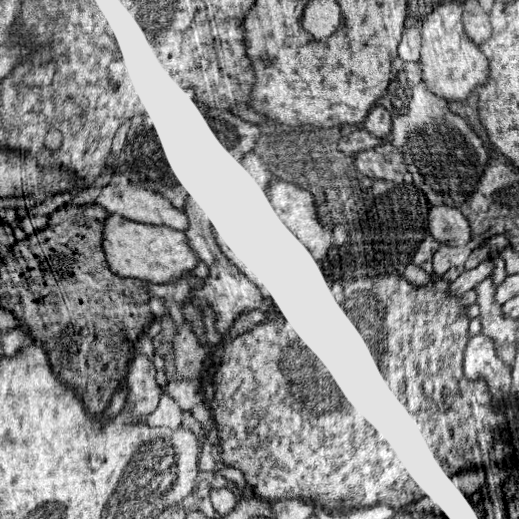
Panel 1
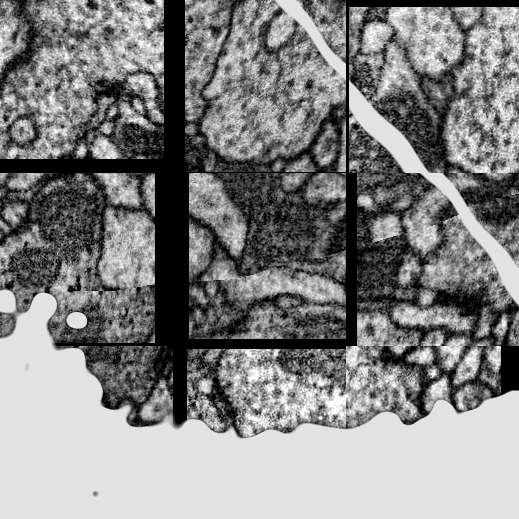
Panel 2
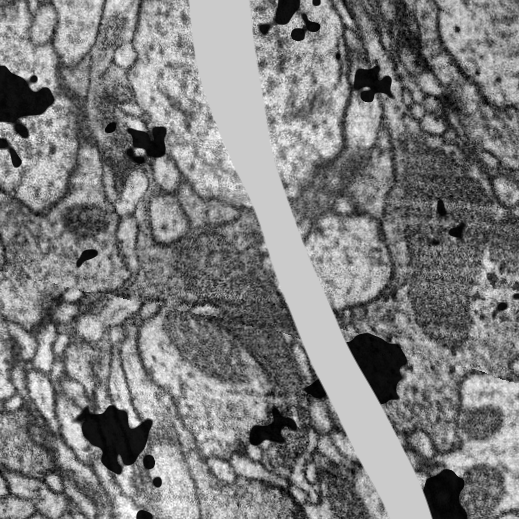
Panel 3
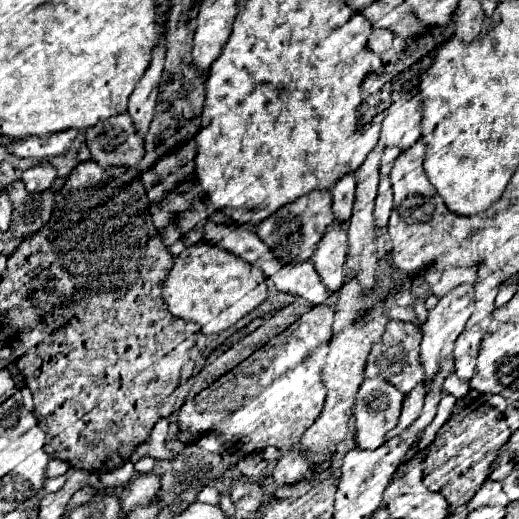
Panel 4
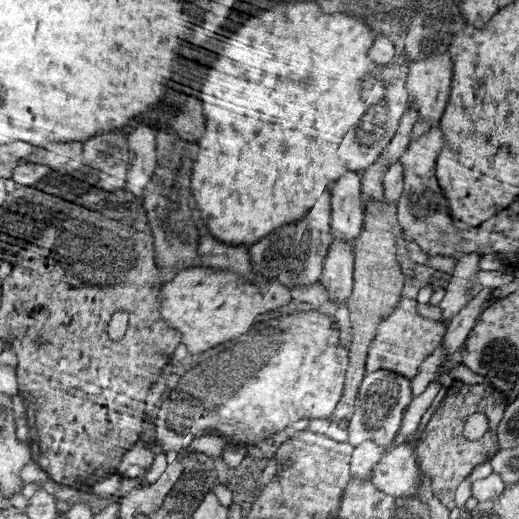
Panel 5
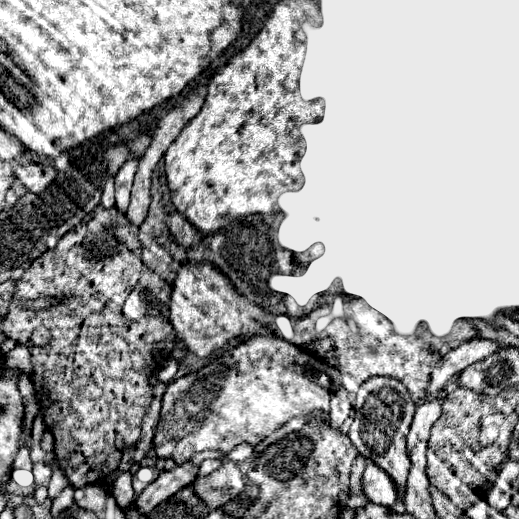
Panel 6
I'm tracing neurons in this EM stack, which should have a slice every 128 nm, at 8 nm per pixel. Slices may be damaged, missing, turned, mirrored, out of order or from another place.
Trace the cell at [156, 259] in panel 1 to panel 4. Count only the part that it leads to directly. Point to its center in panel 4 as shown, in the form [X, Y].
[208, 286]

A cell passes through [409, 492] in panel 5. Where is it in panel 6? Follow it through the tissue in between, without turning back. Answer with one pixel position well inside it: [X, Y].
[378, 486]

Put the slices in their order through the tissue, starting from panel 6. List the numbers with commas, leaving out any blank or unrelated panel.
6, 5, 4, 3, 2, 1

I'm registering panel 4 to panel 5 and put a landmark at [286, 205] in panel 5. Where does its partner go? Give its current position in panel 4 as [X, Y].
[290, 197]

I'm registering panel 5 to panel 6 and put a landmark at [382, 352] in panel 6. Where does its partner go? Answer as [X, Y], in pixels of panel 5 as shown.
[389, 347]

